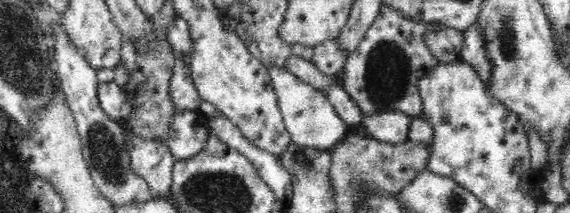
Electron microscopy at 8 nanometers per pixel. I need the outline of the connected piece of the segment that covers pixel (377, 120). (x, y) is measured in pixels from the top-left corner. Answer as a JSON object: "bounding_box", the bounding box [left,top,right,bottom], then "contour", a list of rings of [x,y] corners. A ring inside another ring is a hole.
{"bounding_box":[362,111,412,144],"contour":[[[379,111],[362,122],[365,122],[368,137],[381,143],[399,144],[408,141],[412,118],[402,111]]]}

